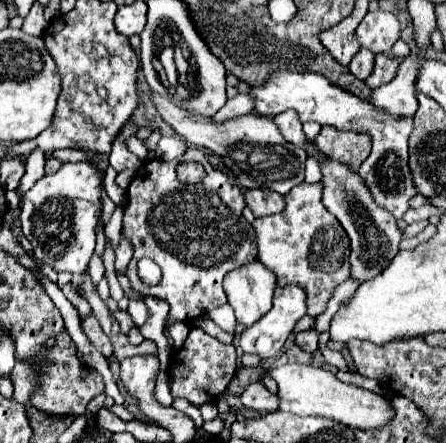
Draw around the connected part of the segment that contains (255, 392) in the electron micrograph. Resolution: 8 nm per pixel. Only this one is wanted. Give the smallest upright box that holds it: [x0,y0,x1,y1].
[240,382,278,412]

